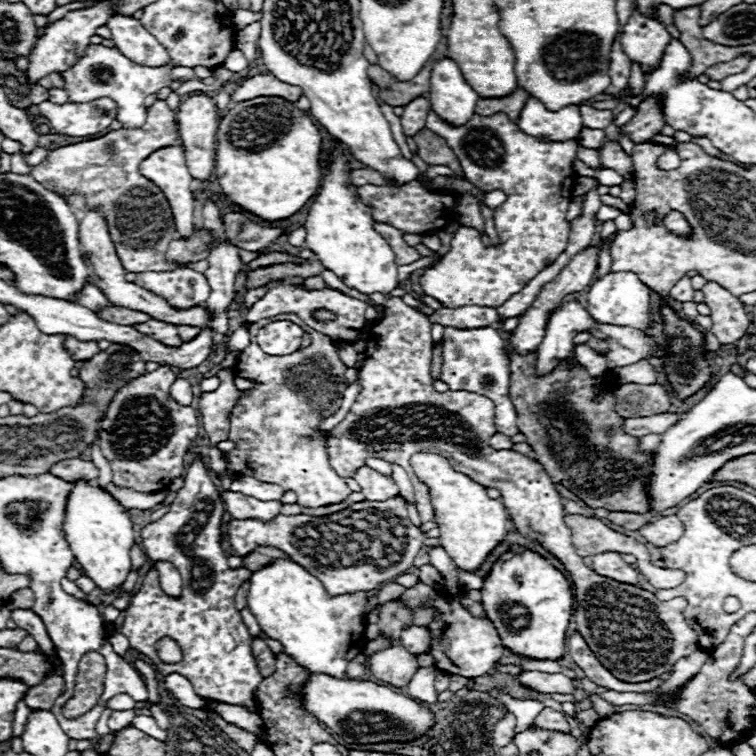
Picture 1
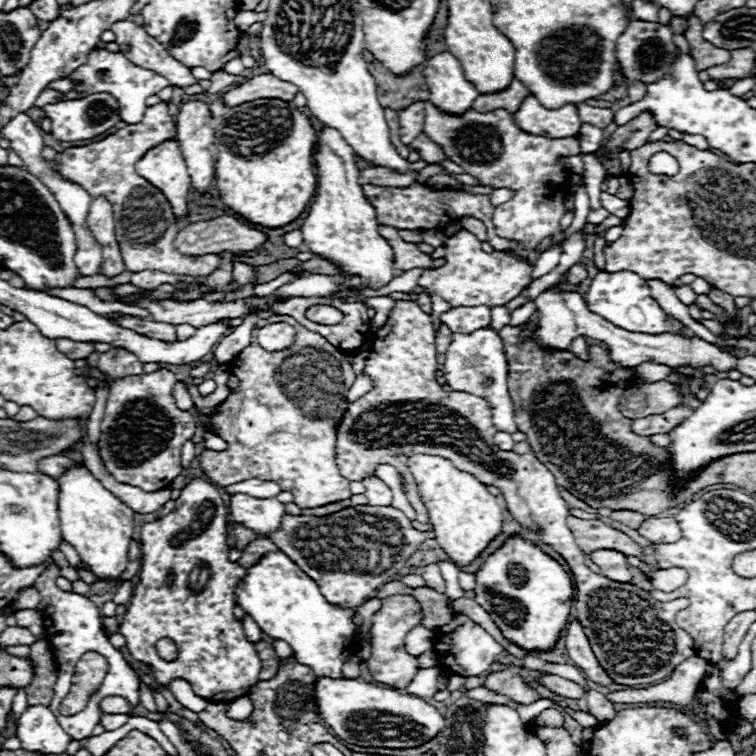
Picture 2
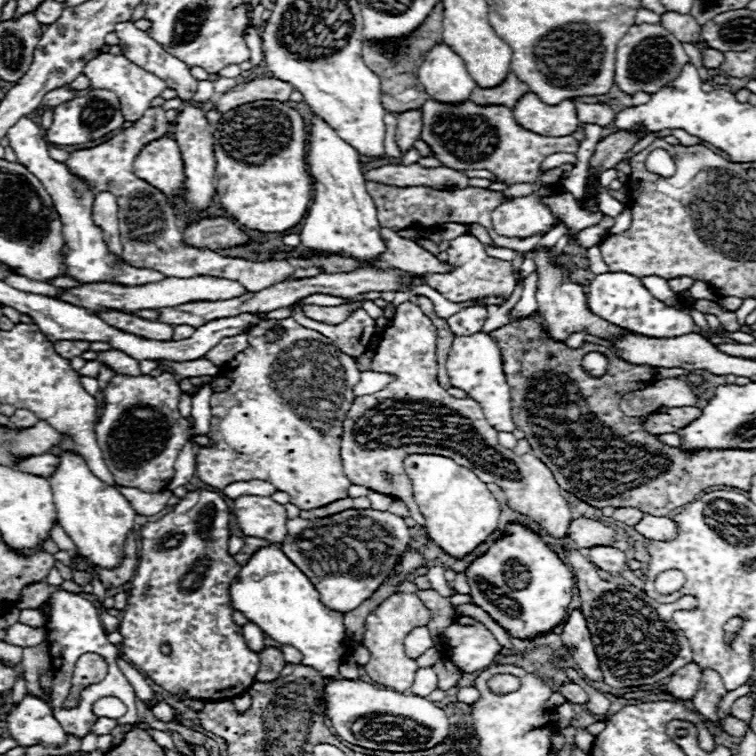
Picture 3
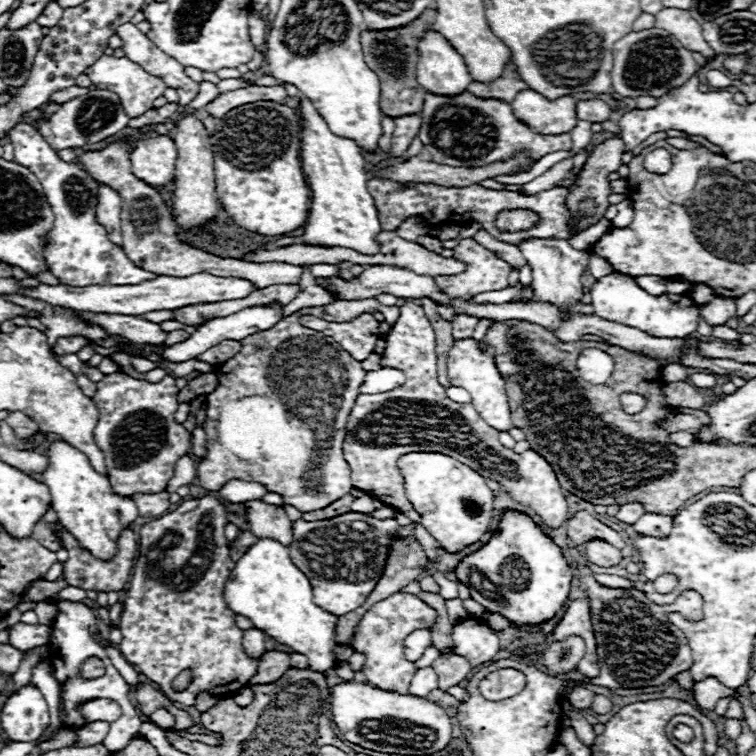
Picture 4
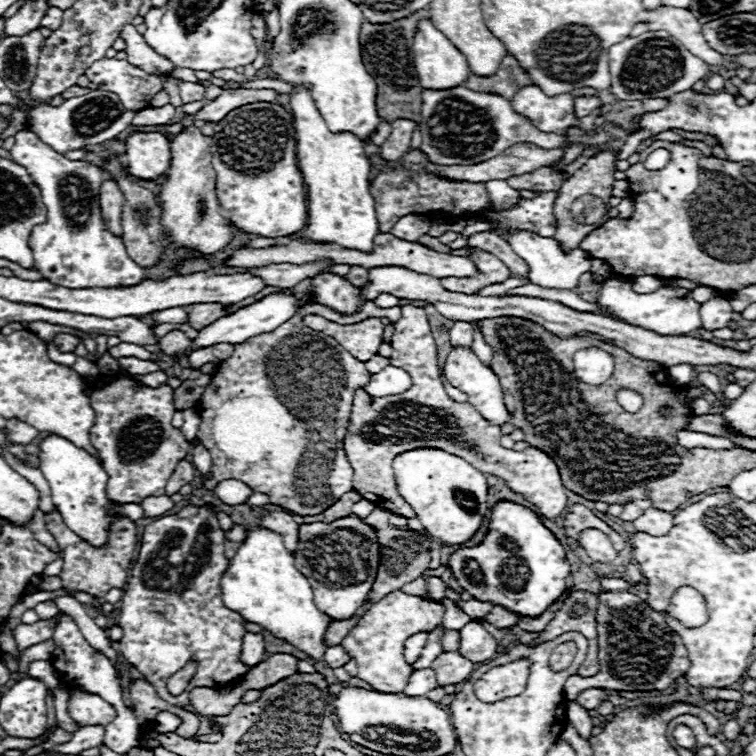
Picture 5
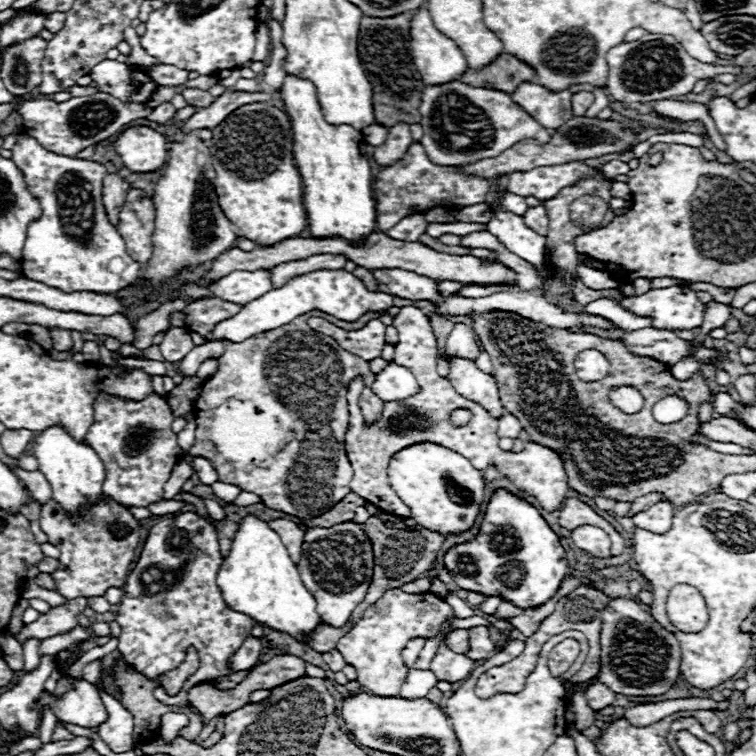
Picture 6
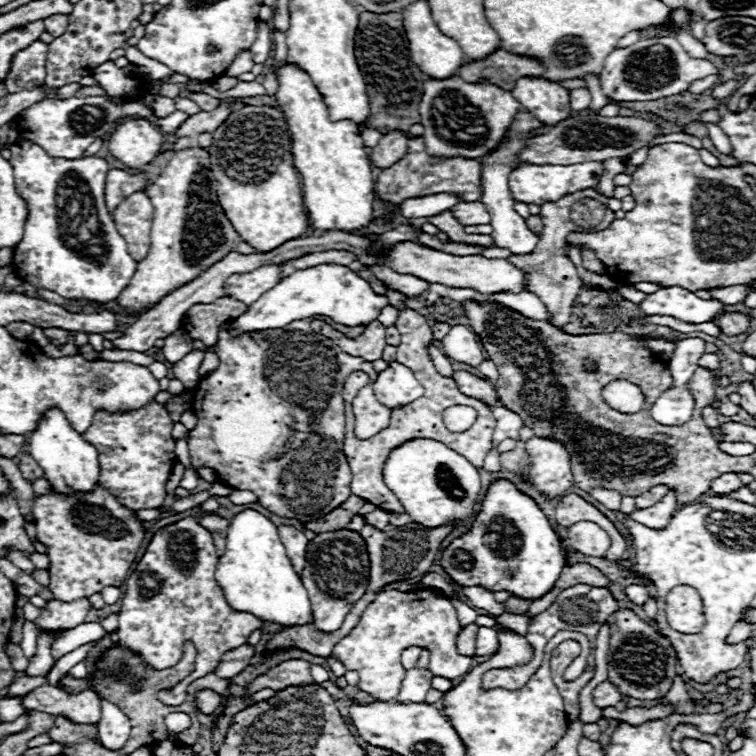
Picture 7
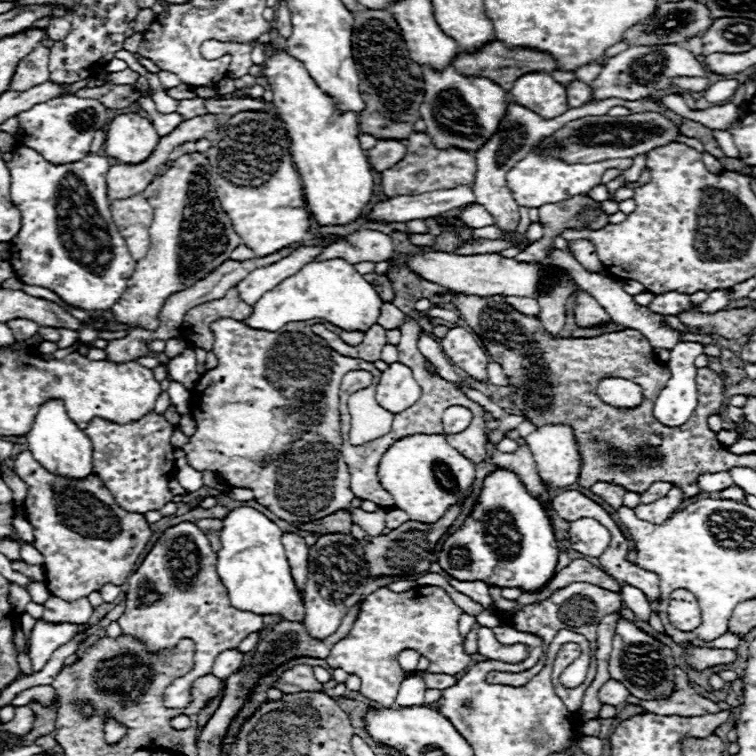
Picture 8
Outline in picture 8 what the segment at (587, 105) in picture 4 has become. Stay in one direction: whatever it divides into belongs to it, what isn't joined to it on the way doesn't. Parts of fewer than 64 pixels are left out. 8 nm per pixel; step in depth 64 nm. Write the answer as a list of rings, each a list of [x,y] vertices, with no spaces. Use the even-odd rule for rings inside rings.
[[[580,80],[566,86],[566,92],[568,92],[568,106],[570,108],[580,108],[590,102],[590,88]]]

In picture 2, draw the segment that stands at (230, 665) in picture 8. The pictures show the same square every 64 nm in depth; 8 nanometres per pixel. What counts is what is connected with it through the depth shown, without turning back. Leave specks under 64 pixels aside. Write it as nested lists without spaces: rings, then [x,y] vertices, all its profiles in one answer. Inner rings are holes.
[[[244,614],[244,620],[242,620],[242,624],[244,624],[244,632],[246,632],[246,636],[248,636],[248,640],[252,640],[252,642],[258,642],[260,638],[262,638],[262,630],[260,630],[260,626],[248,616],[248,614]]]

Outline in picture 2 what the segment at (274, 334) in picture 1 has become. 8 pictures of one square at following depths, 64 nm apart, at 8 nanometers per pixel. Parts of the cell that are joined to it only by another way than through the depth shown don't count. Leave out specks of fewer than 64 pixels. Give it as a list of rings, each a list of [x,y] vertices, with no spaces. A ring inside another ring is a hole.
[[[286,322],[268,324],[258,330],[257,340],[260,346],[269,352],[282,351],[294,344],[296,330]]]

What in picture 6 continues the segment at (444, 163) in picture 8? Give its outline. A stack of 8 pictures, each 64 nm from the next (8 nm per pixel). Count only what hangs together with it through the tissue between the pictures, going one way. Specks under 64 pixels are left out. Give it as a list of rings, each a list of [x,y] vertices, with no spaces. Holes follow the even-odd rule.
[[[414,142],[402,160],[384,168],[374,182],[376,210],[378,210],[378,228],[380,232],[390,230],[398,220],[408,216],[408,208],[458,208],[458,206],[474,206],[482,204],[488,192],[488,182],[474,176],[456,174],[452,166],[432,164],[422,148],[422,144]]]

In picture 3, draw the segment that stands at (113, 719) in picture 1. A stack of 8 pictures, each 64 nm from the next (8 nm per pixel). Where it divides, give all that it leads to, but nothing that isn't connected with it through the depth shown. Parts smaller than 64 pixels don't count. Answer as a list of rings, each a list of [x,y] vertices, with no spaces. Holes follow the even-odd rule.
[[[98,718],[96,724],[94,724],[94,728],[92,728],[92,732],[96,732],[98,736],[100,736],[100,734],[110,734],[110,732],[116,728],[116,724],[118,724],[118,720],[112,720],[112,718]]]

